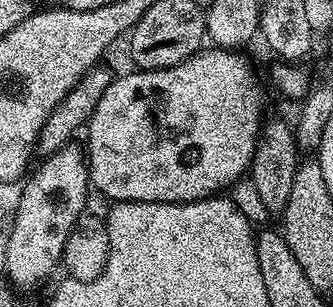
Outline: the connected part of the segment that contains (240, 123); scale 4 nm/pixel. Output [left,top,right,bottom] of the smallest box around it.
[85,46,263,203]

